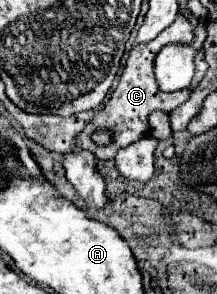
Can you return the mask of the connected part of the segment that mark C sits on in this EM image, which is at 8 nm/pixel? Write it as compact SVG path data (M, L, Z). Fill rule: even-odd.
M178 17L170 27L166 27L156 39L148 41L148 43L142 43L142 45L134 45L132 51L130 51L130 57L128 57L128 63L124 67L124 73L120 75L118 79L118 85L116 89L112 91L110 95L110 101L104 105L104 109L100 113L94 115L94 119L90 123L86 123L84 131L76 137L76 145L82 147L82 149L88 149L92 151L98 159L114 159L118 149L122 147L128 147L130 143L146 137L146 131L150 131L150 125L148 125L148 117L150 113L154 111L162 111L162 113L172 113L176 107L180 107L188 97L190 97L190 89L184 89L184 91L178 91L178 93L164 93L160 91L158 87L158 81L154 77L154 59L158 55L158 51L170 43L180 43L180 45L188 45L194 41L194 27L192 23L186 19L186 17ZM98 127L110 127L112 133L114 133L114 143L108 145L108 147L98 147L92 139L90 139L90 133L96 131Z

